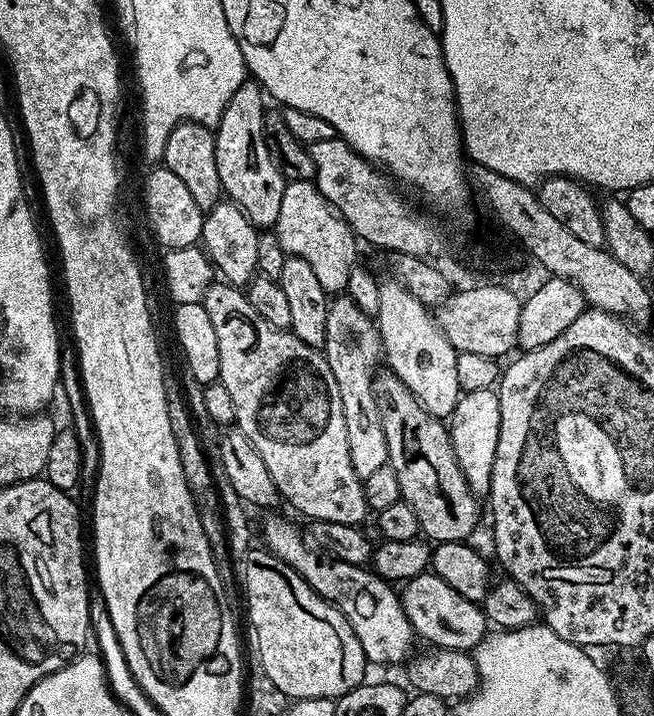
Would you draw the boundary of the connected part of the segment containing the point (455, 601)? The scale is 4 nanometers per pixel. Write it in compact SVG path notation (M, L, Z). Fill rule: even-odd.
M427 570L407 581L400 592L400 601L404 607L412 631L417 637L429 640L433 649L448 649L471 653L484 641L490 623L484 616L480 604L470 602L470 598L462 598L458 590L446 586L442 578Z

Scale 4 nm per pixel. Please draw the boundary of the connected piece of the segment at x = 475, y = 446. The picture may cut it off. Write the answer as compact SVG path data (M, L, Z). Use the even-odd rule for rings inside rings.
M487 388L463 393L450 420L453 422L450 424L450 435L454 454L470 490L477 494L488 493L494 470L494 450L498 450L498 426L502 422L499 391Z

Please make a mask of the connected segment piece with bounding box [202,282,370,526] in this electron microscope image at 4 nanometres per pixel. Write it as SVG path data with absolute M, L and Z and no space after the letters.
M213 282L212 285L206 290L202 301L206 314L210 314L210 322L214 325L214 334L218 337L218 366L220 367L220 378L218 381L219 387L224 387L222 390L224 396L229 396L234 402L234 414L236 419L234 421L235 427L242 430L242 434L246 434L246 438L250 438L250 442L254 446L254 450L258 450L258 455L262 457L262 462L266 462L266 470L270 470L270 478L274 478L274 486L279 490L281 497L285 501L289 500L302 515L308 516L309 521L324 520L326 522L342 522L343 524L355 524L357 526L363 525L364 519L369 519L370 509L366 498L364 497L364 482L358 478L358 474L354 474L354 466L350 466L350 442L346 439L346 417L342 415L342 397L338 394L338 382L334 382L334 374L330 374L330 366L328 359L324 357L323 351L318 348L311 348L306 346L306 342L302 342L302 338L298 338L291 330L286 328L275 328L270 326L270 322L266 322L266 318L262 318L262 314L258 314L258 310L254 310L254 306L250 306L247 295L237 285L229 284L227 282Z

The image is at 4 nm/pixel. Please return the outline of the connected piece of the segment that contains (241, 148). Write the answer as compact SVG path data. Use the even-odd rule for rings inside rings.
M245 79L244 85L236 91L226 106L220 123L214 129L216 138L216 161L218 178L222 178L224 196L237 204L250 218L257 229L271 229L278 222L282 194L285 186L284 175L274 166L270 150L264 137L264 113L266 93L255 79Z

